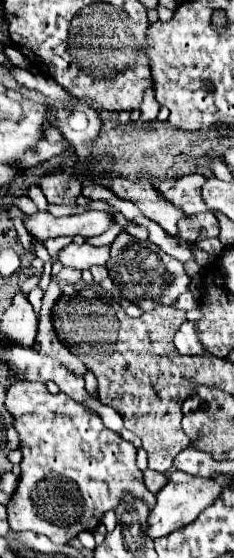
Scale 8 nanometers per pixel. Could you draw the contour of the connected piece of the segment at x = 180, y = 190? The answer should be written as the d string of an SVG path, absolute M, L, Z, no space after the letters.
M195 173L195 175L187 175L187 177L179 177L179 179L173 179L173 181L153 181L153 187L157 187L157 191L163 195L163 197L167 197L171 203L175 203L175 205L179 205L179 209L183 209L185 213L201 213L201 211L211 211L211 213L217 213L217 211L213 211L211 207L207 207L205 203L203 203L203 199L201 199L201 187L203 187L203 183L205 183L205 177L203 175L199 175L199 173Z

